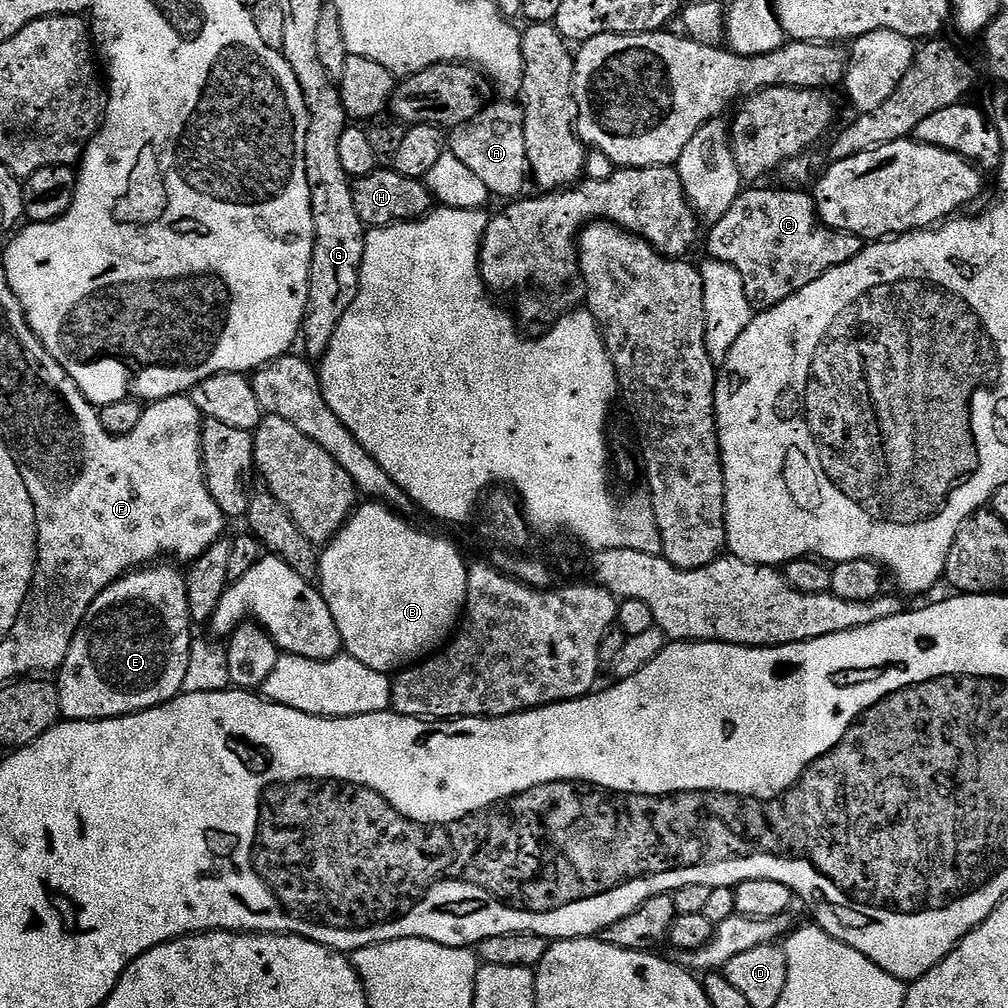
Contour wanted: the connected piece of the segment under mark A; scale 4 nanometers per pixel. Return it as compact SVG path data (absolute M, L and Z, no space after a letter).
M516 102L489 103L470 122L462 122L450 132L450 151L456 155L458 162L470 166L482 182L486 182L489 193L495 197L508 196L516 198L521 195L524 183L529 183L530 169L526 152L526 126L524 110Z

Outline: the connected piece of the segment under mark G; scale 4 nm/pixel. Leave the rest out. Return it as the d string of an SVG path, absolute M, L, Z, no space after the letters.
M335 83L316 84L306 92L308 98L308 129L306 130L306 166L312 195L312 213L316 227L316 241L312 255L312 277L308 283L308 305L304 311L302 329L303 351L309 357L323 357L324 351L338 330L338 322L350 310L360 285L360 271L364 261L366 225L358 218L354 206L352 180L342 168L338 142L350 126L342 106L340 89Z

